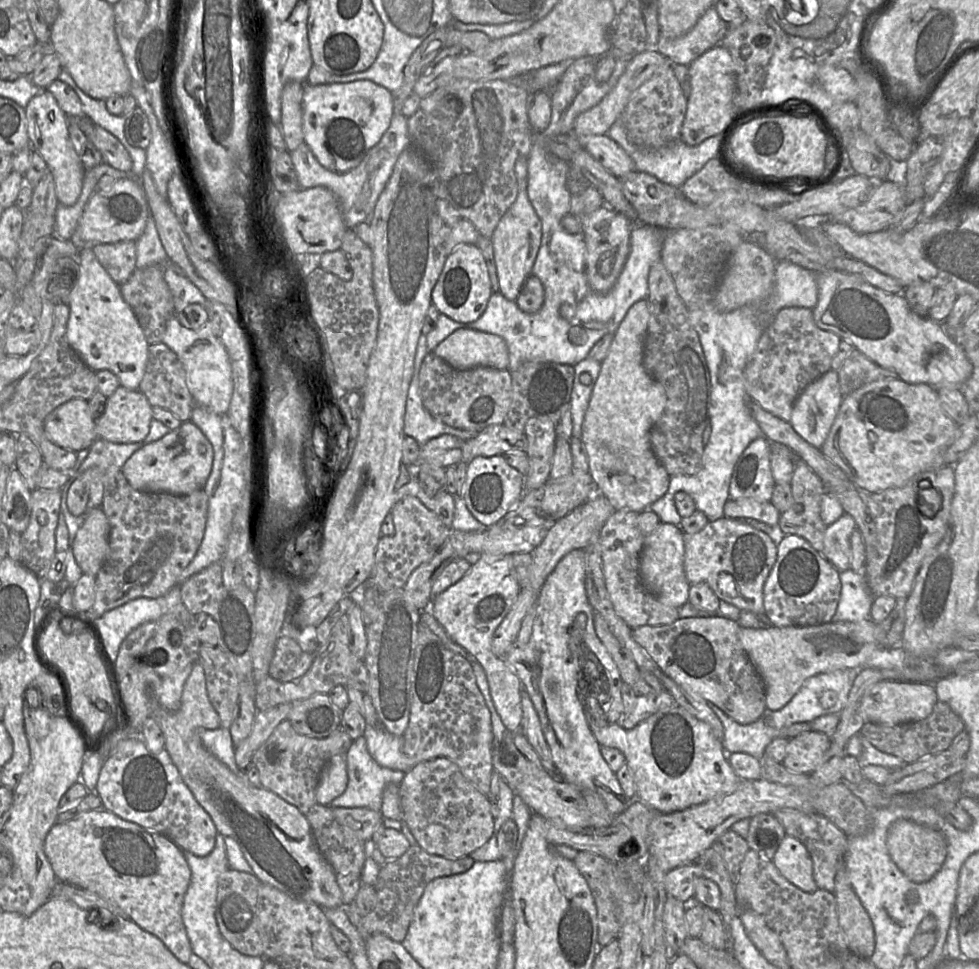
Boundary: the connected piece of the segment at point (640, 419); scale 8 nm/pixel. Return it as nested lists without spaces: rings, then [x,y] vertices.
[[[646,300],[637,301],[628,310],[613,334],[606,358],[601,362],[600,374],[594,383],[582,424],[580,440],[588,457],[589,474],[595,486],[615,510],[648,510],[652,503],[666,494],[671,477],[655,456],[650,443],[651,430],[665,408],[666,393],[663,386],[647,373],[643,364],[649,319],[650,312]]]

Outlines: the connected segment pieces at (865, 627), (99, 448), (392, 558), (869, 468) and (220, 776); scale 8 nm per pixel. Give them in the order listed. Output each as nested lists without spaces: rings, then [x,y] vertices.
[[[870,619],[859,622],[828,622],[814,626],[752,629],[741,627],[739,641],[761,676],[766,692],[766,708],[782,709],[810,677],[838,670],[857,671],[864,667],[872,653],[881,648],[876,636],[876,623]]]
[[[152,420],[150,424],[149,433],[140,442],[134,443],[112,443],[103,439],[96,439],[88,449],[88,455],[84,459],[81,466],[77,469],[76,475],[71,476],[69,481],[60,488],[62,495],[61,500],[61,514],[67,525],[69,532],[69,549],[66,553],[66,572],[65,580],[70,586],[73,586],[83,575],[81,568],[78,566],[74,555],[72,553],[71,545],[77,531],[80,529],[89,513],[96,507],[100,507],[104,496],[104,485],[101,482],[101,476],[106,475],[106,469],[121,470],[124,463],[130,456],[144,445],[155,442],[161,439],[171,430],[158,420]]]
[[[414,496],[402,498],[392,507],[390,514],[395,532],[392,536],[382,536],[379,539],[370,576],[349,596],[359,606],[367,587],[375,587],[384,592],[403,588],[413,571],[421,564],[428,562],[453,532],[451,526],[446,526],[434,512]]]
[[[899,378],[870,382],[843,397],[821,452],[865,493],[877,493],[906,485],[915,475],[944,465],[944,453],[954,441],[958,424],[943,410],[937,389],[911,384]]]
[[[194,663],[184,684],[180,707],[177,710],[158,707],[151,717],[157,721],[163,732],[164,749],[169,753],[184,783],[209,814],[218,834],[229,836],[237,842],[251,873],[261,883],[278,889],[294,900],[314,903],[322,909],[342,906],[342,893],[336,880],[336,872],[319,851],[305,814],[274,792],[252,785],[243,770],[231,770],[203,745],[199,730],[220,728],[220,719],[208,698],[204,669],[199,663]]]

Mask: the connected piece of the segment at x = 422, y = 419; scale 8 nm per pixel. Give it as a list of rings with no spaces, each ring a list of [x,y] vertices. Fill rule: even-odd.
[[[421,334],[414,359],[414,372],[407,395],[404,433],[406,436],[416,439],[421,446],[430,439],[444,434],[467,441],[479,432],[465,432],[453,428],[433,417],[423,405],[419,389],[419,371],[428,352],[426,335]]]

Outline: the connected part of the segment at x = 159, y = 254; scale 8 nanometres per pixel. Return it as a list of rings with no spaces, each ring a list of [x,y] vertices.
[[[149,216],[136,242],[136,268],[166,265],[167,256],[159,239],[154,220]]]

